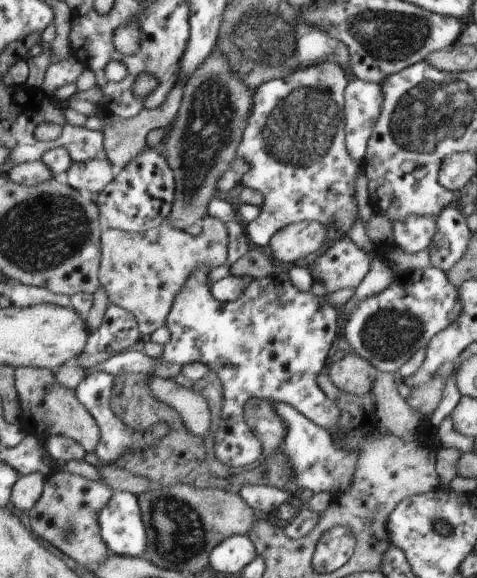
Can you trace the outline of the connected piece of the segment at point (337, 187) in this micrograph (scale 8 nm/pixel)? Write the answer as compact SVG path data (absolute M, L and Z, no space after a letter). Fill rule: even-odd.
M323 62L315 64L311 67L297 69L294 73L289 73L285 78L274 79L265 82L258 87L256 91L253 91L253 100L255 101L254 111L249 119L249 125L244 131L244 140L240 145L238 155L246 158L251 165L251 170L248 171L242 177L243 187L250 187L257 191L260 191L263 197L263 203L261 205L262 210L257 219L249 222L244 226L247 238L257 245L263 245L267 247L270 245L271 240L275 237L275 234L288 225L304 222L304 221L320 221L327 227L329 223L336 222L337 237L347 235L348 231L355 224L355 220L359 217L360 208L358 207L357 199L357 183L356 179L358 175L363 172L363 163L356 160L350 153L346 144L346 87L347 74L342 65L333 62Z

